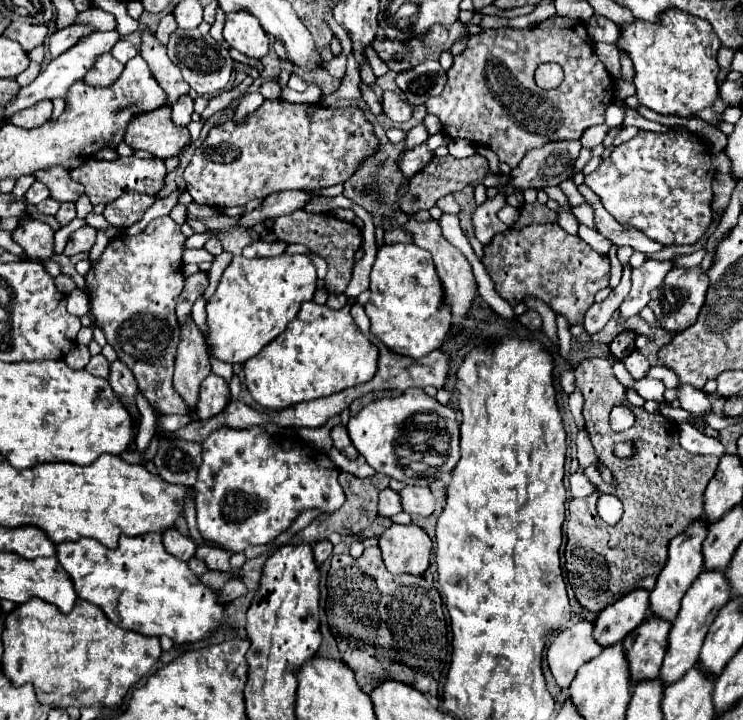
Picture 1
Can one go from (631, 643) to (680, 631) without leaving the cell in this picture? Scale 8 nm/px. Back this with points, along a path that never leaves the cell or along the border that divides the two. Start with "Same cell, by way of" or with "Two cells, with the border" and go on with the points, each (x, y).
Two cells, with the border (659, 678), (660, 664), (663, 664), (663, 659), (665, 658), (671, 622)

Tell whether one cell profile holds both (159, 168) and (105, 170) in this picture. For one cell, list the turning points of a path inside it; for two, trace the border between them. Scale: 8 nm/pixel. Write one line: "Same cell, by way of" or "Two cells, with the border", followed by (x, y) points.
Same cell, by way of (132, 172)

